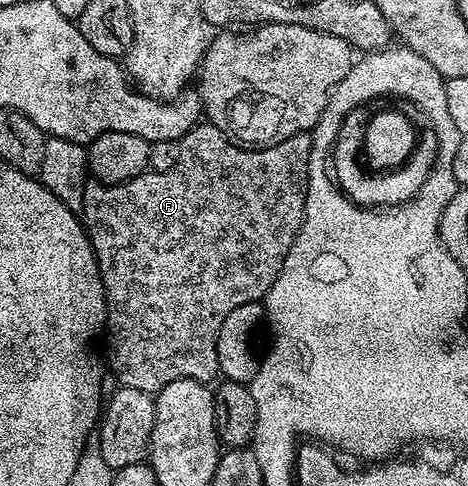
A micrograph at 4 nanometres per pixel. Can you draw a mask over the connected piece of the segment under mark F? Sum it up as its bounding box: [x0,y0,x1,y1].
[82,121,312,396]

